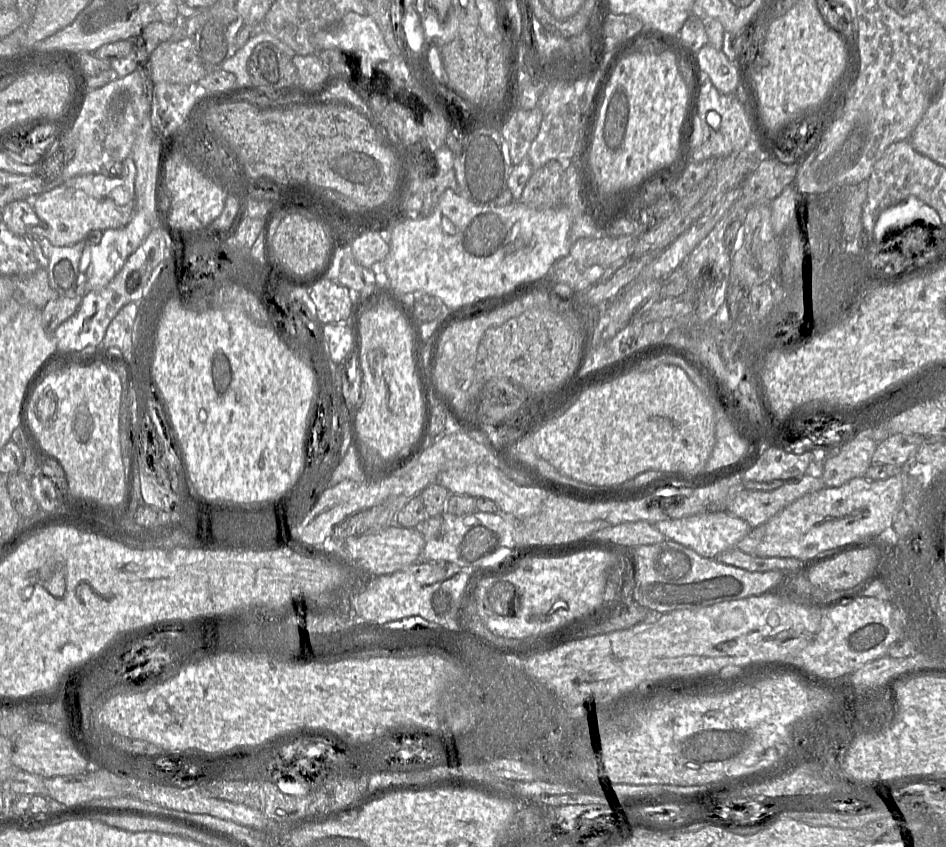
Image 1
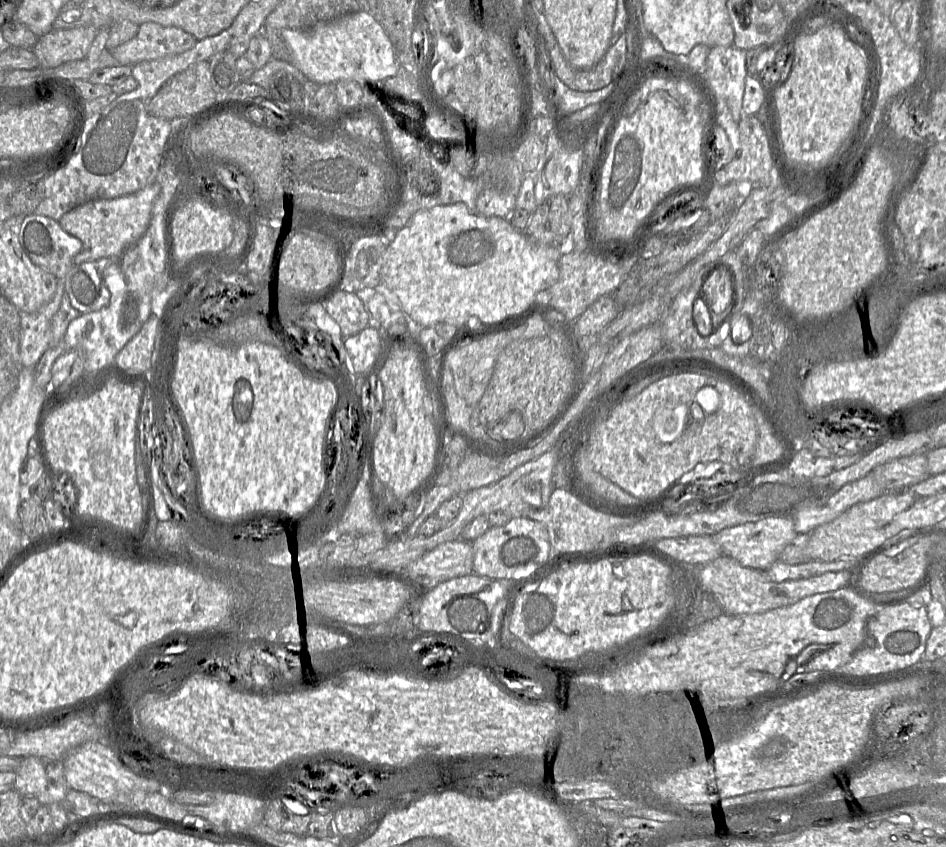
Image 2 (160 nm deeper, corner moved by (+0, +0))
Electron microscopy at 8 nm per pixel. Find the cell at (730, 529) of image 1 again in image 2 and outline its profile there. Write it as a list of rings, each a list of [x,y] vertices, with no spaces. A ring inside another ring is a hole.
[[[773,516],[725,528],[712,535],[712,538],[720,545],[723,555],[736,560],[744,567],[766,571],[778,561],[781,552],[797,535],[799,534],[795,530],[792,516]]]

